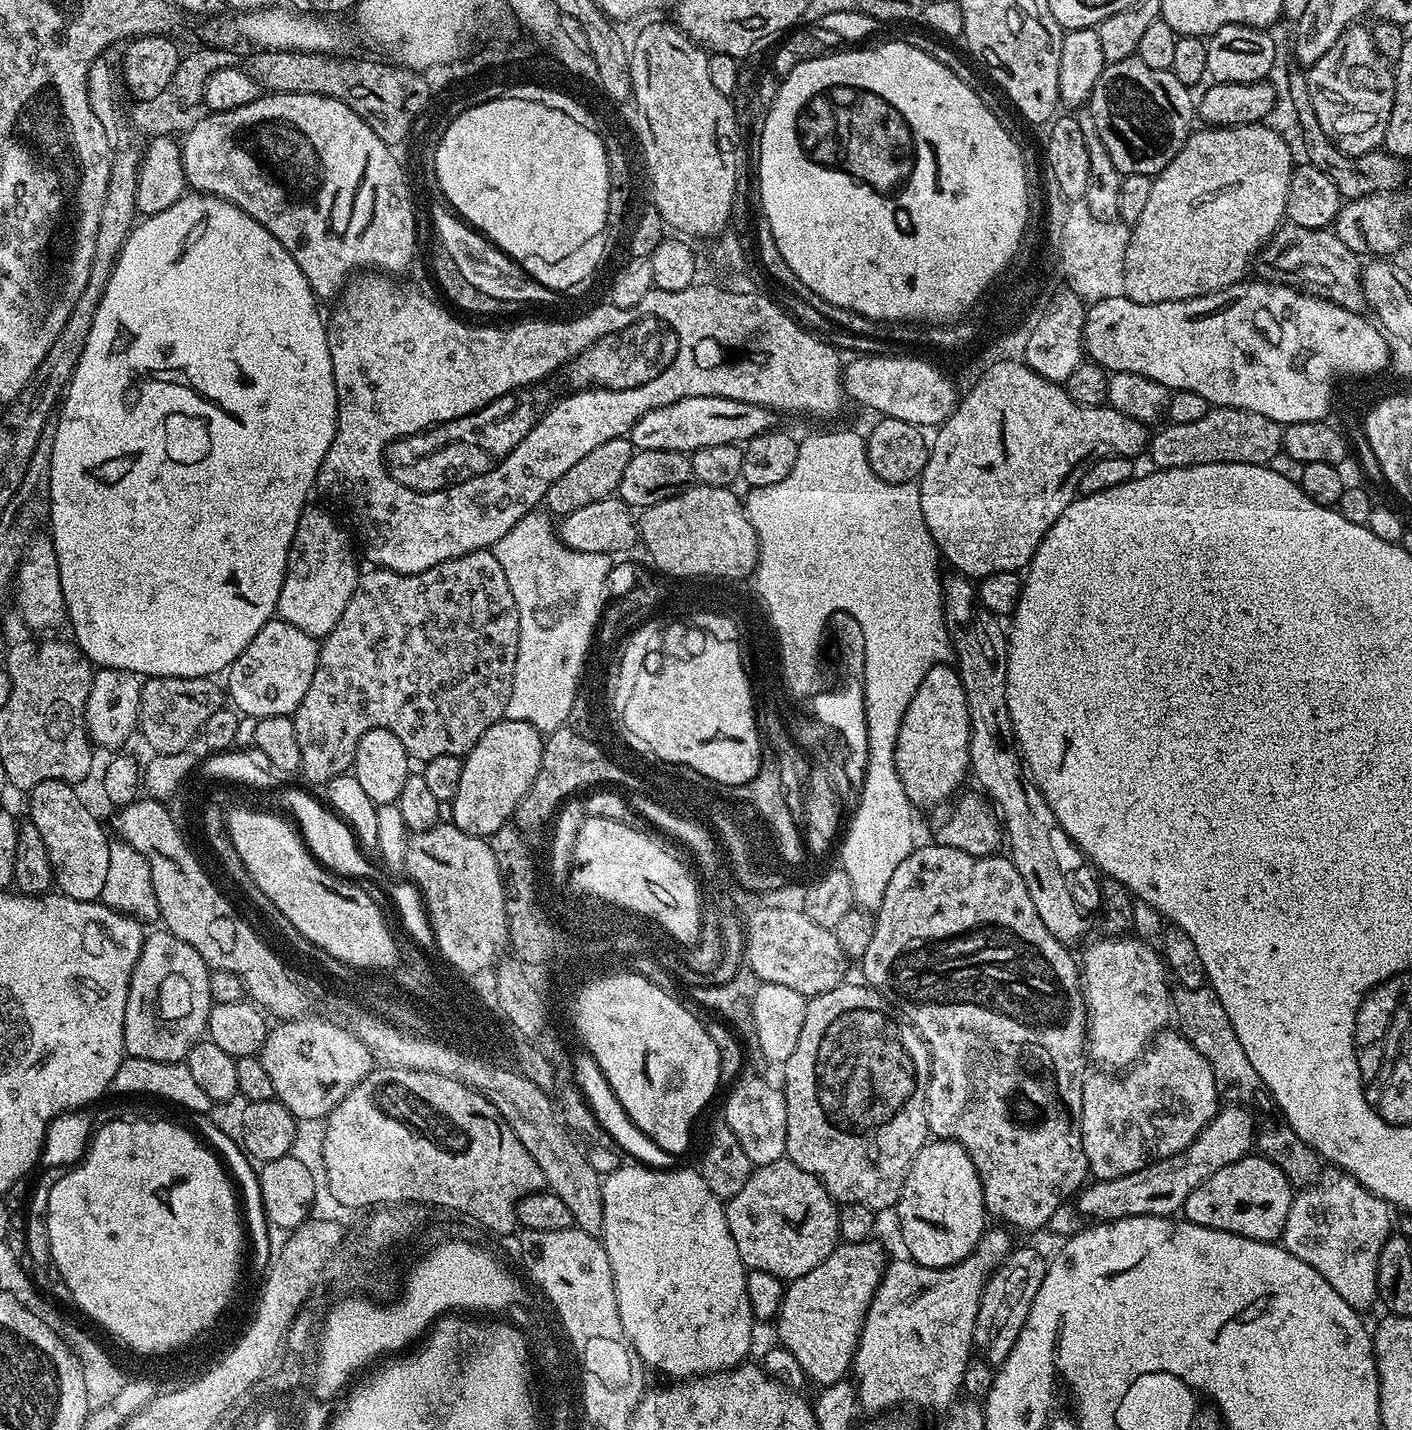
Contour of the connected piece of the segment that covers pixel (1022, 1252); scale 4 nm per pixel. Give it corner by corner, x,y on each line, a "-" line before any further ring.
1016,1246
986,1282
978,1306
974,1344
979,1355
990,1365
998,1366
1010,1354
1010,1350
1014,1350
1014,1342
1018,1342
1018,1334
1022,1334
1022,1326
1026,1326
1030,1306
1034,1306
1038,1286
1042,1286
1046,1273
1048,1266
1045,1257
1040,1257
1032,1248

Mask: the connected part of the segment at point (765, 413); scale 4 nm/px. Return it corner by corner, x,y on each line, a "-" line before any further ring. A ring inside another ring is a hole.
717,396
682,398
642,414
642,418
634,422
630,439
636,450
674,450
691,454
702,450
702,446
726,446
750,441
758,434
773,431
777,427
776,420
777,413
750,402

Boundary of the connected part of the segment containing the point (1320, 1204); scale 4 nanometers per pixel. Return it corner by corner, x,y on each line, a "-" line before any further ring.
1328,1166
1317,1184
1310,1184
1293,1195
1282,1247
1294,1254
1294,1258
1302,1258
1306,1266
1314,1266
1352,1308
1364,1310
1378,1296
1378,1254
1382,1254
1382,1246
1394,1228
1388,1212
1391,1212
1389,1205
1382,1198
1363,1188
1348,1173

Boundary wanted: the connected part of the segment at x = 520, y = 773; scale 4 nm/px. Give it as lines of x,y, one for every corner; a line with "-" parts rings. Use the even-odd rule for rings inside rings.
507,718
498,721
478,742
469,750
468,755
463,757
462,779
458,782
458,794
450,801
452,808
451,823
456,825
471,836
490,837
498,829
505,827
515,817
516,808
520,799
530,790
534,778
538,774
538,766
542,766
542,750
544,749
545,737
530,722
518,722

